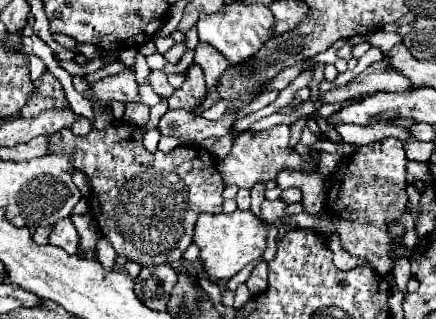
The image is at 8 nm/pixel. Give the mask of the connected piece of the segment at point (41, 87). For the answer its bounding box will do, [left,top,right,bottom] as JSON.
[21,72,69,118]

